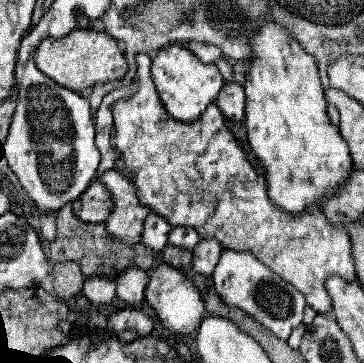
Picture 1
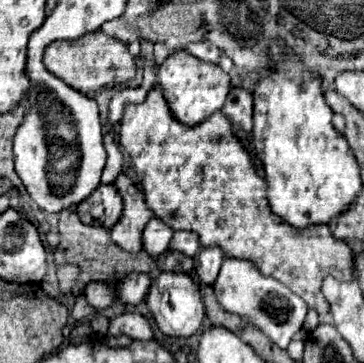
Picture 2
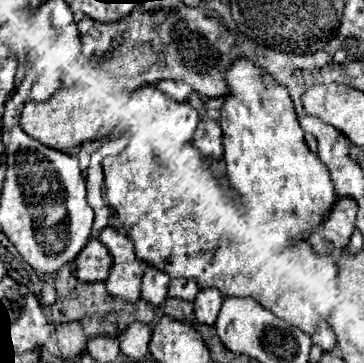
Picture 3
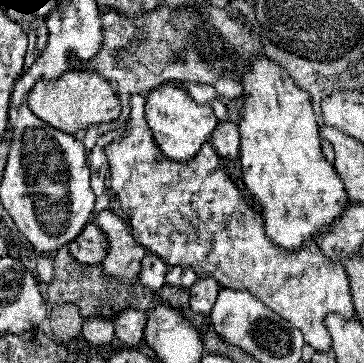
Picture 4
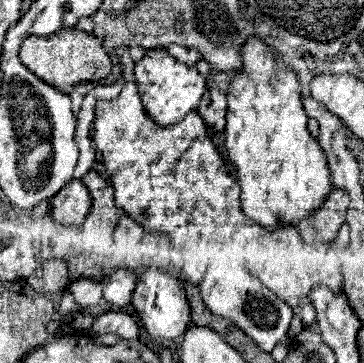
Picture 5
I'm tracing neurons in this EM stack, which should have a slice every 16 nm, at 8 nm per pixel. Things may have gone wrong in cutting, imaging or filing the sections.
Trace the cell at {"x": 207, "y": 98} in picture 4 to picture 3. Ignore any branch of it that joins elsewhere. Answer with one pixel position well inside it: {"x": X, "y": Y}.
{"x": 179, "y": 91}

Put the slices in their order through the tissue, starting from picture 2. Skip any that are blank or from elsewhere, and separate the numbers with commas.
2, 5, 3, 1, 4

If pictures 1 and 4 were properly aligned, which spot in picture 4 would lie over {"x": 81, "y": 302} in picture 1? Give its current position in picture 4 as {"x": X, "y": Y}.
{"x": 79, "y": 344}

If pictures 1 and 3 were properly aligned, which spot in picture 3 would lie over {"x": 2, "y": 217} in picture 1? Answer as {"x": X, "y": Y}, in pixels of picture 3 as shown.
{"x": 0, "y": 282}

